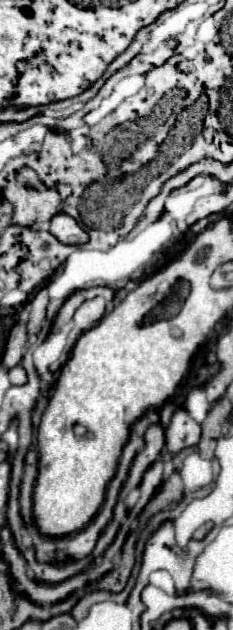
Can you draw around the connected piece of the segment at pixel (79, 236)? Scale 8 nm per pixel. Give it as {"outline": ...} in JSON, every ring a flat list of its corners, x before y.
{"outline":[[59,213,51,219,49,233,53,233,65,245,81,245,89,241,89,235,77,225,77,221,65,213]]}

